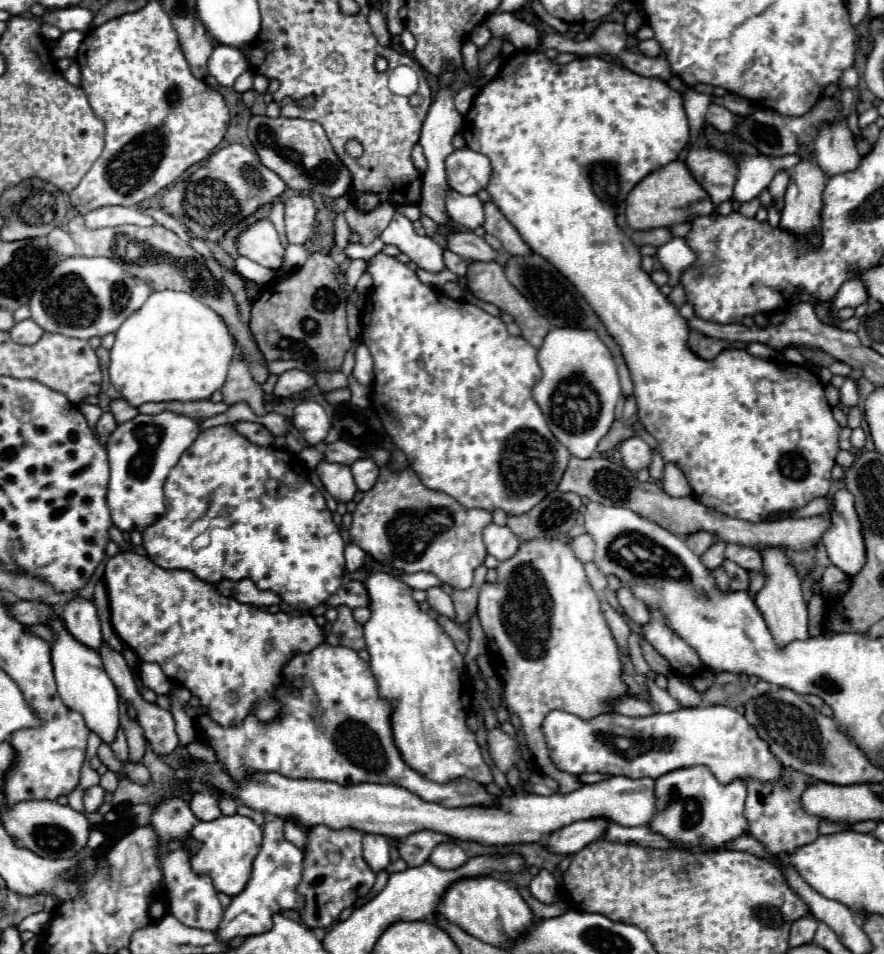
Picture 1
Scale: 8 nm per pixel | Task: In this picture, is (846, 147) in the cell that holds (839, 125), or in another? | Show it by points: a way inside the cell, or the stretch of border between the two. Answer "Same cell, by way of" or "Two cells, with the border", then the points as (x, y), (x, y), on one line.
Same cell, by way of (841, 136)

